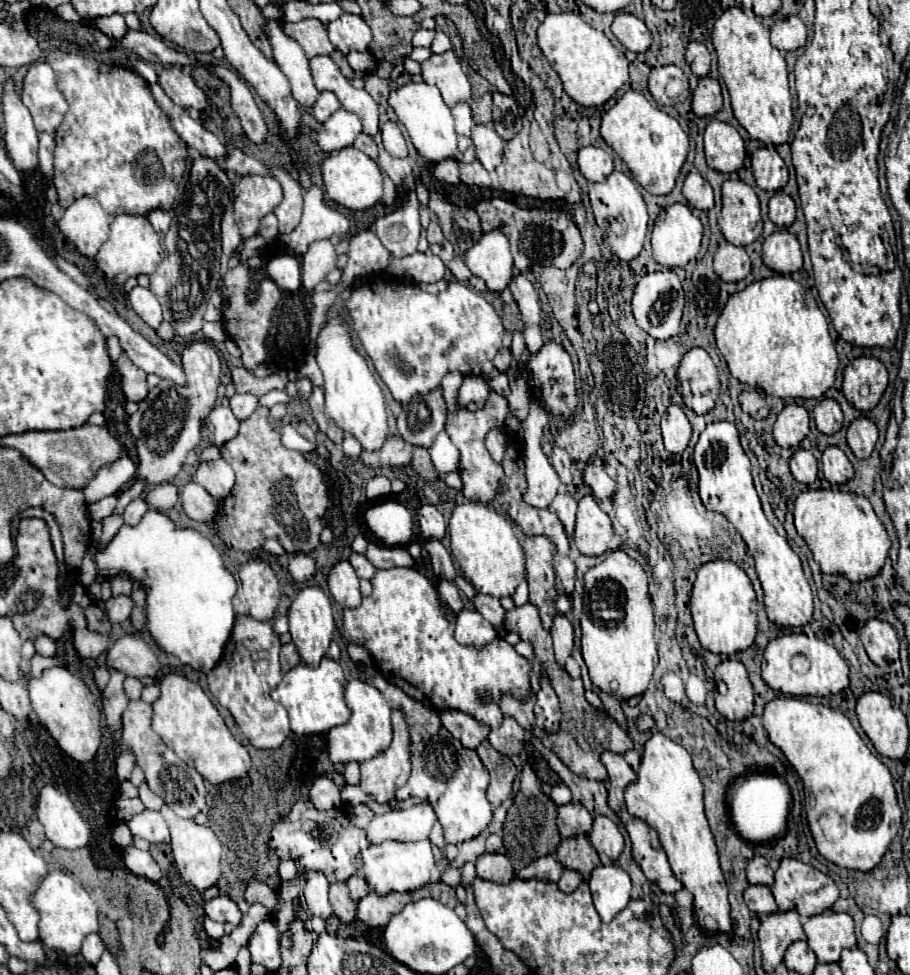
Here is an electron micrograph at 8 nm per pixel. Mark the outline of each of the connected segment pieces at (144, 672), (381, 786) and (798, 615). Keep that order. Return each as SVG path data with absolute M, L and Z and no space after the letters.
M130 634L116 640L114 646L108 648L106 666L136 678L158 674L156 654L148 648L148 644L138 634Z
M392 710L394 740L380 756L360 766L360 788L378 804L394 800L394 792L410 776L410 738L402 712Z
M712 422L700 434L694 448L694 466L698 470L698 493L708 510L724 514L740 532L756 562L756 574L764 590L768 620L776 626L806 626L812 620L812 590L802 572L800 558L792 552L786 538L766 520L760 498L752 484L750 460L744 454L738 430L732 422Z

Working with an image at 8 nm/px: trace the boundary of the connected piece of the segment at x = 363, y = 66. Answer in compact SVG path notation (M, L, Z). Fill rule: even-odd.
M350 52L348 62L350 62L352 70L364 72L364 74L374 72L374 68L376 68L376 58L370 52Z

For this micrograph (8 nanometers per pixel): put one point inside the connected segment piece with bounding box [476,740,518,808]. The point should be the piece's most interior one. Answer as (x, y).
(502, 772)

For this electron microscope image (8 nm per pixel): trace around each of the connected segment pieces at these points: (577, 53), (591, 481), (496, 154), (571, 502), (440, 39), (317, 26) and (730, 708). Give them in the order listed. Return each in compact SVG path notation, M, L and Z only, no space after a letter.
M572 12L548 14L538 28L538 48L558 72L566 94L582 106L602 106L628 82L628 60L614 48L604 32L586 24Z
M590 462L590 464L584 468L584 482L592 488L594 498L596 498L598 502L612 498L614 492L616 492L616 482L606 474L604 466L600 466L600 464L596 464L596 462Z
M478 124L472 128L472 140L476 146L476 156L486 170L494 170L502 162L504 140L496 134L494 128Z
M560 492L560 494L554 498L552 508L554 508L554 512L558 514L558 518L562 520L564 528L566 528L566 534L572 536L572 532L574 532L574 516L576 516L578 502L576 502L568 492Z
M436 32L436 38L434 38L430 50L432 50L434 54L442 54L442 52L446 52L446 50L450 50L450 48L452 48L452 44L450 44L448 36L446 36L444 32Z
M304 18L294 24L284 24L286 36L294 38L306 52L306 58L314 58L318 54L332 54L334 46L326 36L326 28L320 20Z
M724 660L714 672L716 710L726 720L746 720L754 710L754 690L748 672L738 660Z

